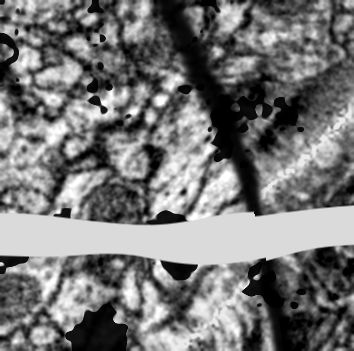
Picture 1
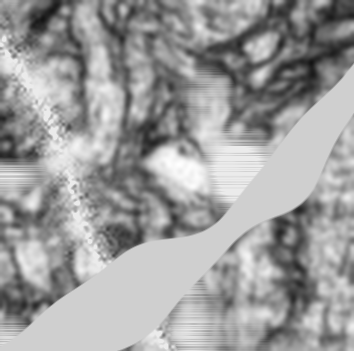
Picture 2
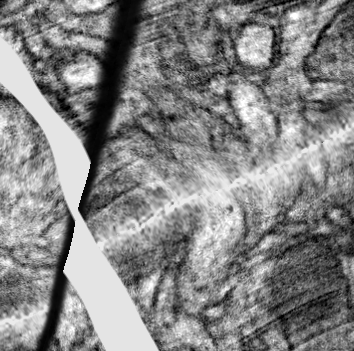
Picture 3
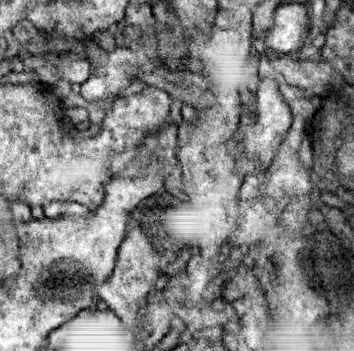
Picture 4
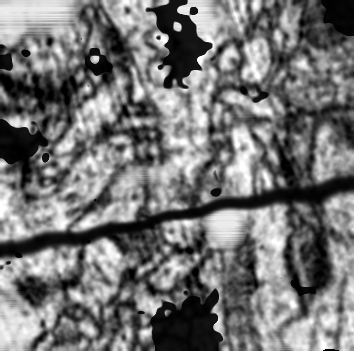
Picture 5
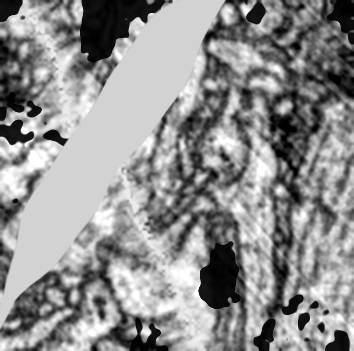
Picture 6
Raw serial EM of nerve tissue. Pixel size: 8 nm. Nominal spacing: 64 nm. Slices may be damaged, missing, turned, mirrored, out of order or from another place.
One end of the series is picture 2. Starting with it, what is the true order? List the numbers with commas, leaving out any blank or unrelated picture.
2, 6, 5, 4, 1, 3

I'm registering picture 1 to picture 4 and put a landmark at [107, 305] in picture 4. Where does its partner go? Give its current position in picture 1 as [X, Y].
[48, 321]

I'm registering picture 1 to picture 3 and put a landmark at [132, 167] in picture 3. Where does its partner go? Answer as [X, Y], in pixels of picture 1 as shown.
[131, 164]

